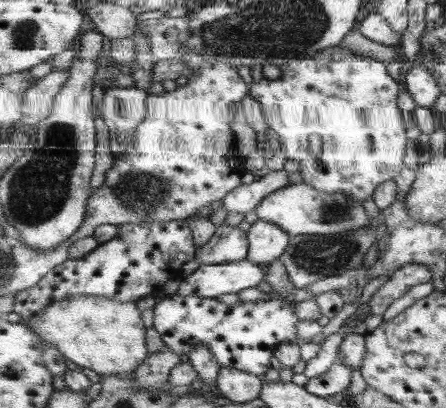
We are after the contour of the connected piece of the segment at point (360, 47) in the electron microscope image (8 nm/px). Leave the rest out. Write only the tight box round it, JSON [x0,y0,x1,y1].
[341,27,403,65]

